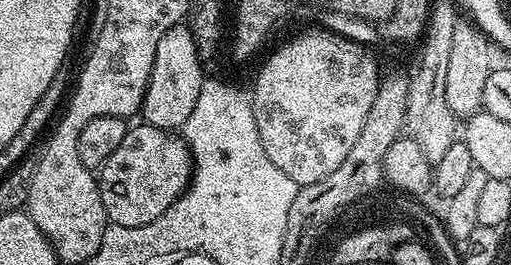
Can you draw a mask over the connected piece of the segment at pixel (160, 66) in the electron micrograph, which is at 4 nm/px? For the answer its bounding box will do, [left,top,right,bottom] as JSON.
[141,25,202,129]

